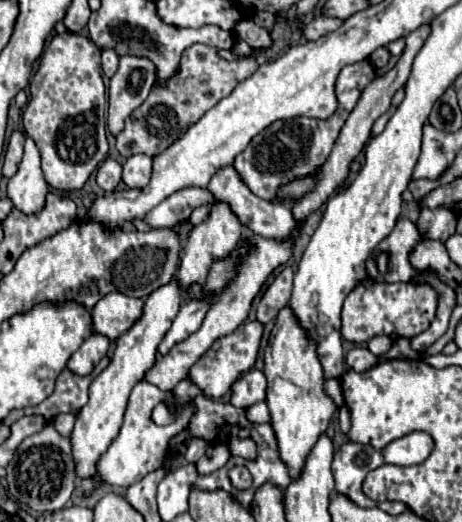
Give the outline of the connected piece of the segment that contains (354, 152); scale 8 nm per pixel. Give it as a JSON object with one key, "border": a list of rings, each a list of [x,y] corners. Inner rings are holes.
{"border":[[[424,24],[424,26],[420,26],[420,30],[414,30],[412,34],[408,34],[408,36],[406,36],[406,50],[404,50],[402,58],[398,60],[398,64],[394,66],[394,70],[390,70],[390,72],[384,74],[384,76],[374,78],[374,80],[364,88],[364,94],[360,96],[360,102],[356,104],[356,108],[352,110],[352,114],[348,116],[346,124],[342,126],[342,132],[340,132],[340,136],[338,136],[338,140],[336,140],[336,144],[334,144],[334,148],[332,148],[332,152],[330,152],[330,156],[328,156],[328,162],[322,166],[322,170],[320,170],[318,176],[316,176],[316,186],[314,186],[308,194],[304,194],[302,198],[298,198],[298,200],[292,204],[292,214],[294,214],[294,220],[296,220],[298,224],[306,222],[306,218],[308,218],[314,210],[318,210],[318,208],[334,194],[334,190],[348,178],[352,160],[362,152],[362,148],[366,146],[366,142],[368,142],[368,138],[370,138],[370,134],[372,134],[372,124],[390,108],[390,102],[392,102],[394,92],[406,84],[406,80],[408,80],[408,76],[410,76],[410,70],[412,70],[412,60],[416,58],[416,54],[420,52],[420,48],[424,46],[424,42],[426,42],[428,36],[430,36],[430,26],[428,26],[428,24]]]}

